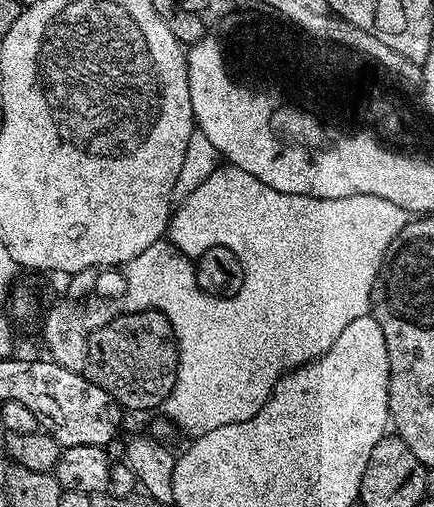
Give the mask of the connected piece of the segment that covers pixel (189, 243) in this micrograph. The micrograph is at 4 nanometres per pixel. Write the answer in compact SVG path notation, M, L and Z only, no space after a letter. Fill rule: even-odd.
M223 164L213 171L203 184L199 184L193 192L189 192L187 199L180 201L174 207L169 227L169 239L171 238L172 244L184 250L185 253L193 253L192 255L195 256L214 246L229 248L235 253L243 269L243 286L241 289L230 296L220 296L202 290L197 284L195 262L192 259L187 259L177 247L170 246L167 240L160 240L154 242L149 248L145 248L145 252L133 256L133 260L124 262L122 266L100 269L96 273L99 275L95 278L95 290L101 297L116 302L120 311L132 314L142 310L156 310L165 316L165 320L169 320L177 340L179 363L177 364L177 380L173 384L173 392L169 392L161 410L162 413L167 413L165 415L166 421L172 427L180 426L188 434L188 439L194 440L205 436L205 432L213 432L213 428L225 428L225 424L237 424L257 416L257 412L261 412L261 408L269 400L275 383L287 371L294 370L295 367L302 366L305 362L314 362L331 347L333 340L337 340L337 336L341 336L341 332L345 332L345 328L349 328L349 324L353 324L353 320L369 313L371 309L371 286L375 282L375 277L379 274L379 269L383 266L383 258L387 254L389 244L393 244L397 232L401 232L401 228L405 228L408 220L407 211L397 208L397 204L389 204L389 200L381 200L381 196L345 196L337 200L325 200L324 198L286 194L269 188L269 184L261 184L261 180L257 180L257 176L249 176L249 172L245 172L241 168ZM271 297L299 298L295 302L295 314L263 314L260 318L251 314L251 309L261 309L266 304L267 298Z

